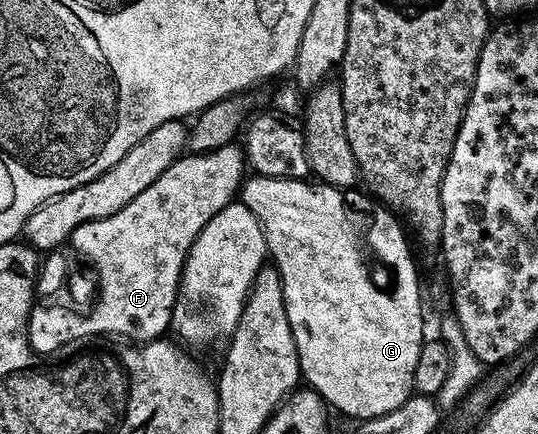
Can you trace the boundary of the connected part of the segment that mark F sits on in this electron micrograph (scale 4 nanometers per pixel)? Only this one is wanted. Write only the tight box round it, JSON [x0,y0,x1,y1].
[26,144,248,356]

